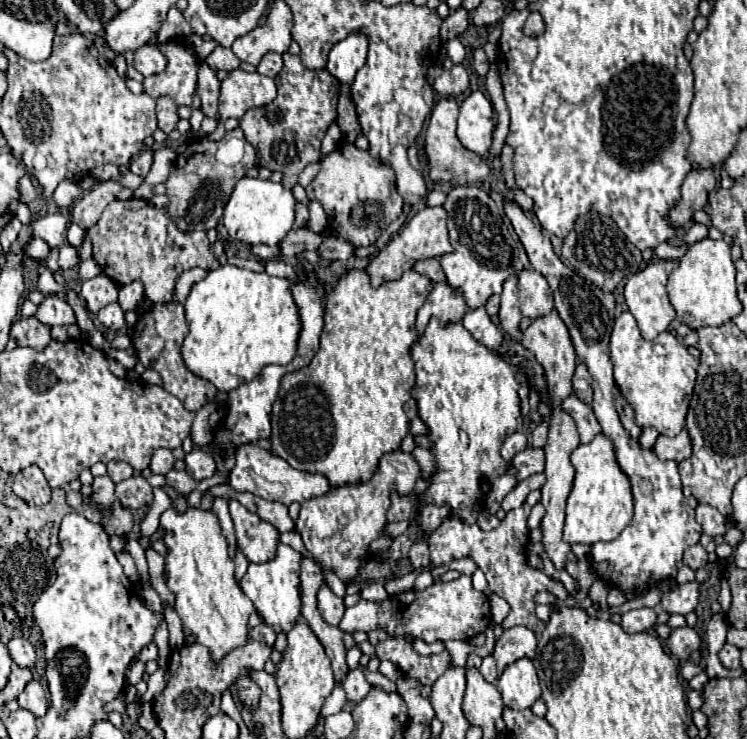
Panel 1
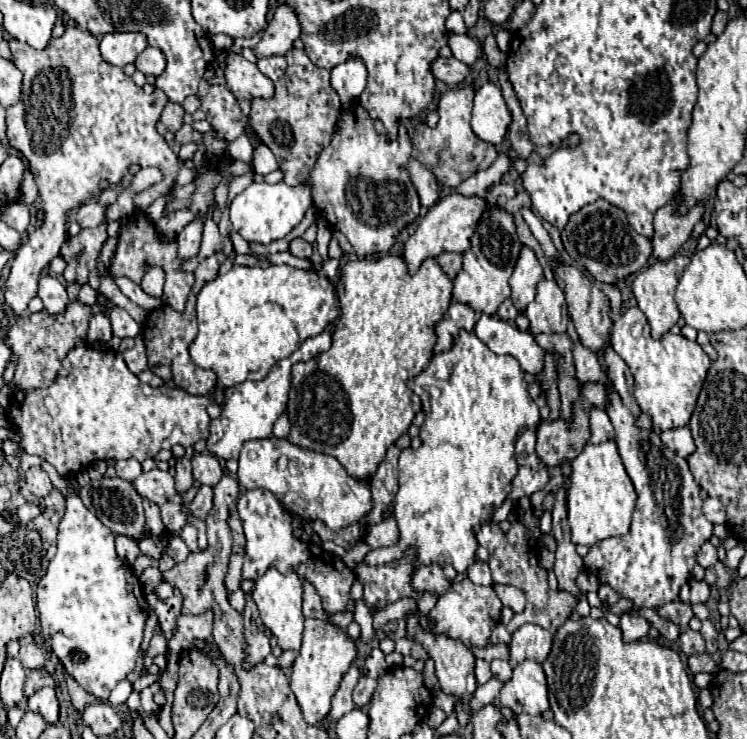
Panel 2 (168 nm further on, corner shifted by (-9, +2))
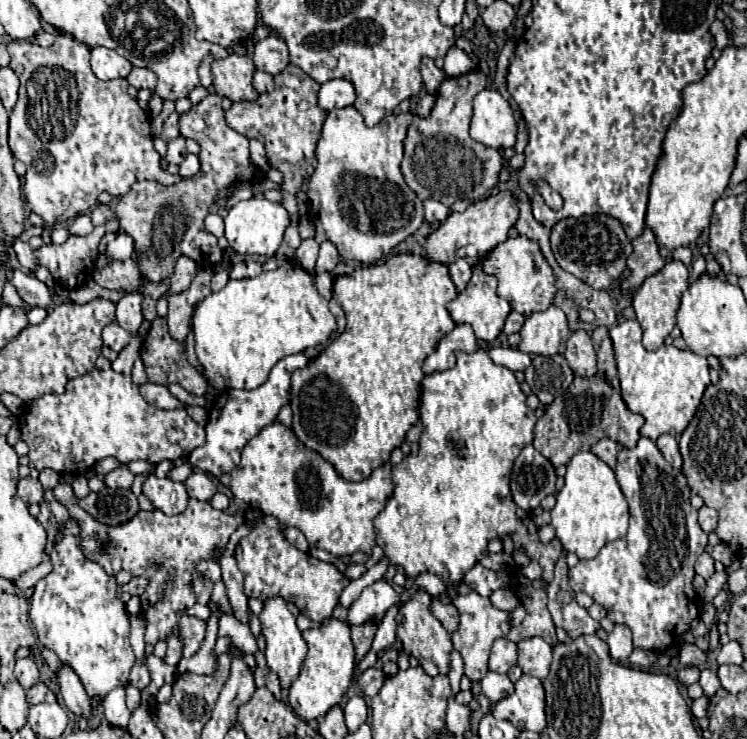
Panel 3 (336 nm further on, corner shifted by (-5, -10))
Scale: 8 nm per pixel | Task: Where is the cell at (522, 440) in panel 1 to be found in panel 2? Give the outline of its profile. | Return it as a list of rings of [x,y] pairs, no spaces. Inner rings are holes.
[[[534,430],[522,432],[516,440],[516,462],[518,462],[518,474],[516,476],[518,476],[518,480],[514,482],[516,488],[510,492],[508,502],[496,510],[496,514],[494,514],[496,522],[506,520],[514,500],[518,500],[520,496],[526,496],[528,492],[534,494],[536,490],[542,490],[550,478],[546,466],[540,462],[540,458],[534,452],[534,444],[536,444],[536,432]]]

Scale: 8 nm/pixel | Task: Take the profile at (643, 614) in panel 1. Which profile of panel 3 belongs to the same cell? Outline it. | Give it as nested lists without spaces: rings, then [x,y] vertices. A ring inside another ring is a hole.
[[[616,624],[614,630],[608,634],[606,644],[610,648],[610,656],[618,662],[626,662],[628,656],[632,654],[634,646],[632,646],[632,632],[628,626],[624,624]]]

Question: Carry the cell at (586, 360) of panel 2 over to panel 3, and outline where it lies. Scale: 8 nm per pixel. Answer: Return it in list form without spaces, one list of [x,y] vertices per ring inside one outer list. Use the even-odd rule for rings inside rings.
[[[574,330],[566,342],[564,358],[576,376],[594,376],[596,370],[596,352],[586,330]]]

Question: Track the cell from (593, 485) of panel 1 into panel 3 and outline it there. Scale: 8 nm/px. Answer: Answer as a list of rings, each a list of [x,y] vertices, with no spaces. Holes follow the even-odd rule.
[[[592,452],[572,456],[564,476],[564,488],[556,494],[556,506],[550,514],[556,538],[566,552],[574,552],[580,560],[596,558],[604,544],[624,538],[628,530],[628,502],[618,486],[614,470]]]

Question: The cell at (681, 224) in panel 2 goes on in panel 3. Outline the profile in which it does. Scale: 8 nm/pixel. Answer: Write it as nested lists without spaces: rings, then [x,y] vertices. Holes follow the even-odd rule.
[[[644,228],[644,232],[636,240],[632,240],[632,246],[634,246],[634,252],[628,256],[628,262],[626,262],[630,274],[620,284],[620,290],[624,294],[630,294],[632,290],[636,290],[644,282],[644,278],[648,278],[650,274],[656,274],[666,264],[666,260],[658,252],[658,244],[650,228]]]

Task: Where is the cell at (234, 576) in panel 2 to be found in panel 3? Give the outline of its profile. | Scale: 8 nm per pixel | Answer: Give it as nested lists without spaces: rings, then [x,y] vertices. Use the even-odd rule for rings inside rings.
[[[210,602],[210,608],[212,608],[212,618],[208,620],[208,628],[206,628],[206,640],[200,648],[200,652],[196,652],[196,656],[192,656],[188,662],[186,662],[186,668],[188,672],[194,672],[194,674],[212,674],[216,670],[216,656],[212,652],[214,648],[214,642],[216,642],[216,632],[218,632],[218,618],[220,618],[220,612],[218,612],[218,606]]]

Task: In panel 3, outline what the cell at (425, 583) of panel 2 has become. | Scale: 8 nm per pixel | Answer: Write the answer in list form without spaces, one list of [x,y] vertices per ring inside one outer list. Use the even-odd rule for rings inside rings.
[[[432,600],[432,614],[442,622],[442,626],[446,630],[450,630],[450,634],[458,628],[458,610],[452,604],[442,604],[440,600]]]

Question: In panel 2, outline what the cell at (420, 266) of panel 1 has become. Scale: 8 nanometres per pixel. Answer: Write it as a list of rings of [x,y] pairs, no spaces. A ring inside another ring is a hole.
[[[444,252],[436,258],[436,262],[440,264],[440,268],[450,276],[454,278],[462,266],[462,256],[460,254],[450,254],[450,252]]]

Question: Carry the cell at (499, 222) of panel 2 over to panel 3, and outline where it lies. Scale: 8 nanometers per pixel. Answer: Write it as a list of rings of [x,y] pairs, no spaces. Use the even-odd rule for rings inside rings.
[[[474,268],[474,274],[472,274],[466,290],[460,292],[458,298],[454,298],[448,304],[448,312],[456,324],[470,324],[478,340],[494,342],[504,328],[506,316],[510,314],[510,304],[496,296],[496,278],[484,274],[480,268]]]

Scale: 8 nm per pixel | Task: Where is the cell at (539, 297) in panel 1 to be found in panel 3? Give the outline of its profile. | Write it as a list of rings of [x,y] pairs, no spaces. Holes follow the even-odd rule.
[[[550,306],[544,312],[536,312],[526,318],[520,336],[522,342],[518,344],[518,348],[522,352],[538,356],[562,354],[570,336],[566,314],[556,306]]]

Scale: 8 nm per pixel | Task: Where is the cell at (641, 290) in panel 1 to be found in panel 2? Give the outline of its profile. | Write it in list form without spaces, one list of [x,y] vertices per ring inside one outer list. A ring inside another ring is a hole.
[[[676,254],[670,260],[658,260],[656,264],[648,266],[644,272],[640,272],[636,276],[634,284],[632,284],[632,292],[634,292],[636,300],[638,300],[638,308],[646,314],[654,338],[664,336],[678,322],[678,318],[680,318],[678,306],[674,302],[674,290],[676,290],[678,278],[682,276],[682,270],[684,270],[684,266],[688,262],[690,262],[690,258],[682,256],[682,254]]]

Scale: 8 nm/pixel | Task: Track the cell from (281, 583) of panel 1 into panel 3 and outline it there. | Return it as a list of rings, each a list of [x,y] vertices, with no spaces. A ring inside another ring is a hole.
[[[274,596],[274,598],[268,598],[264,602],[264,610],[260,612],[260,622],[262,622],[262,632],[266,636],[266,652],[264,652],[266,664],[274,674],[278,674],[280,686],[290,688],[292,682],[296,680],[296,676],[300,674],[302,662],[306,658],[306,652],[308,652],[308,646],[306,646],[306,642],[296,626],[296,618],[290,614],[284,600]]]

